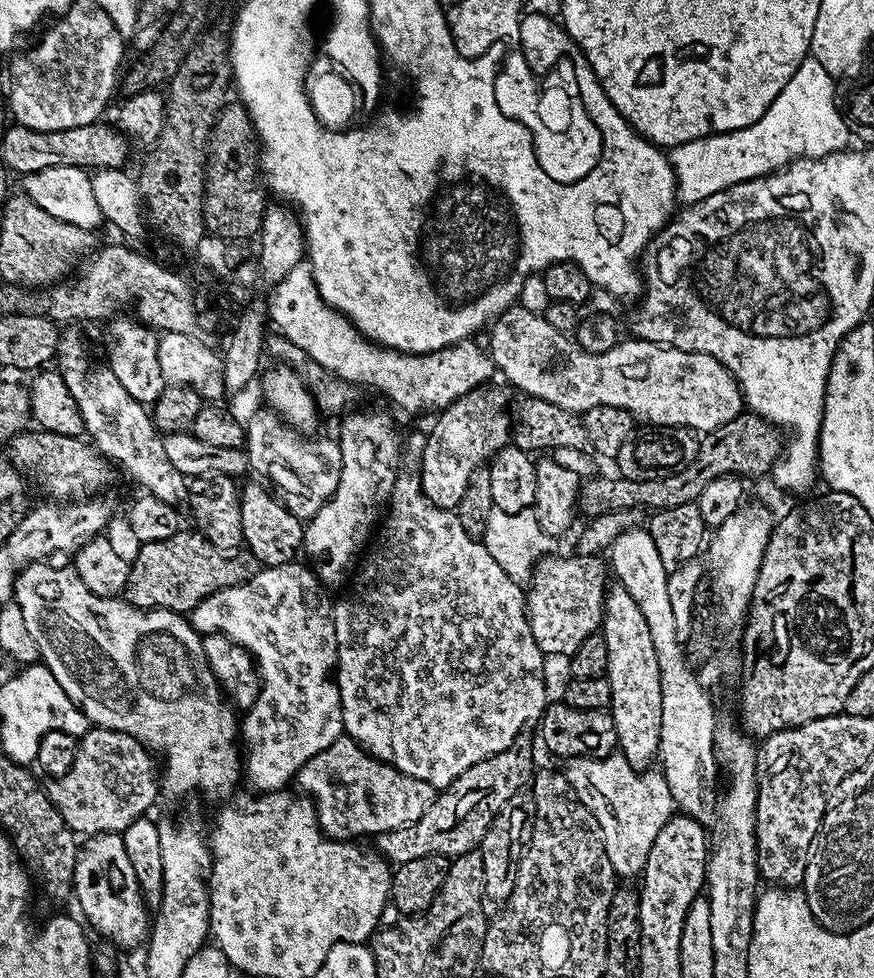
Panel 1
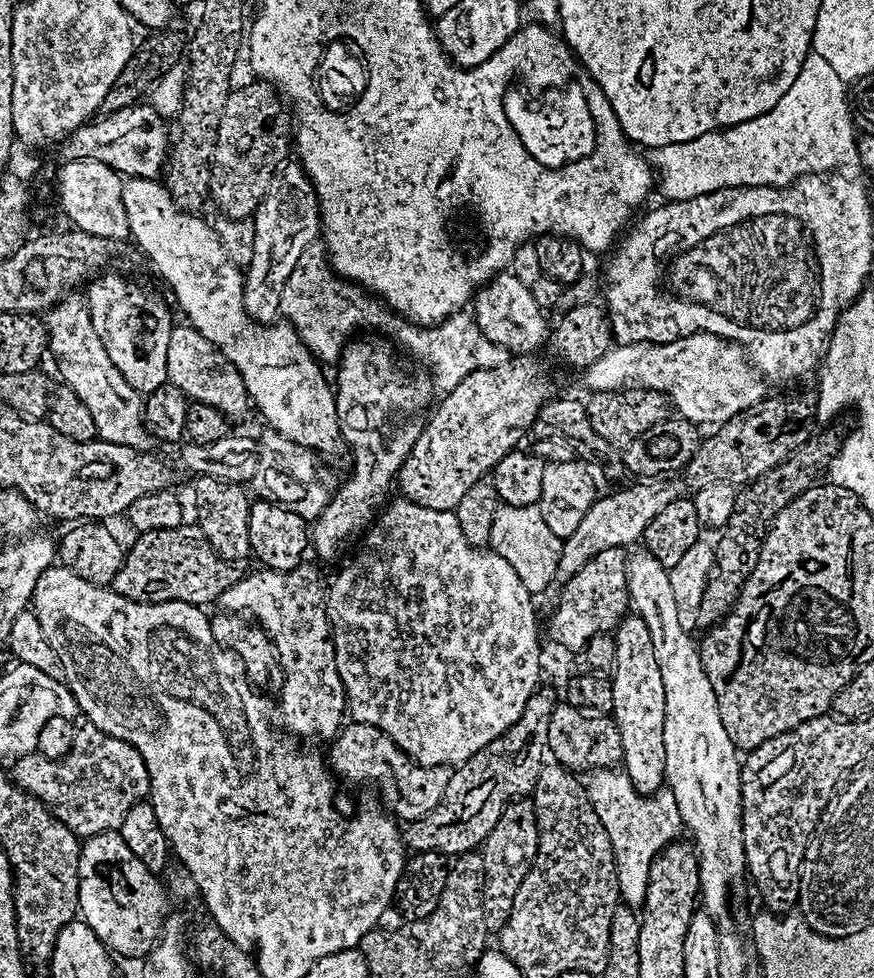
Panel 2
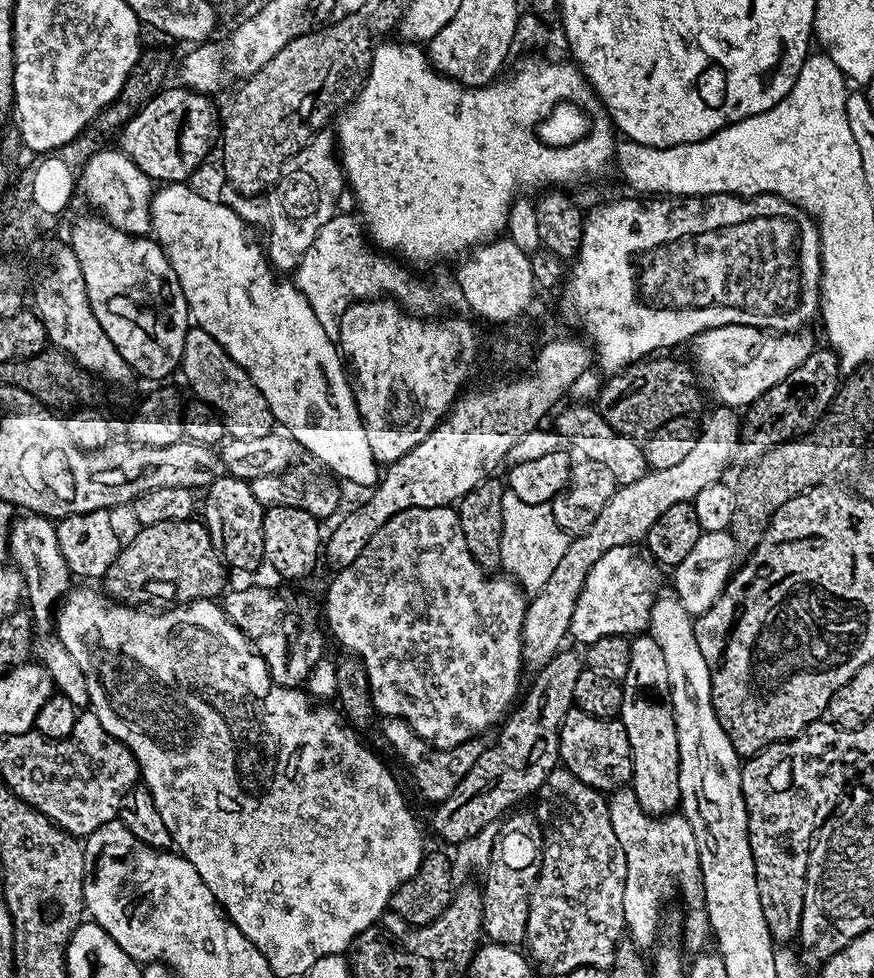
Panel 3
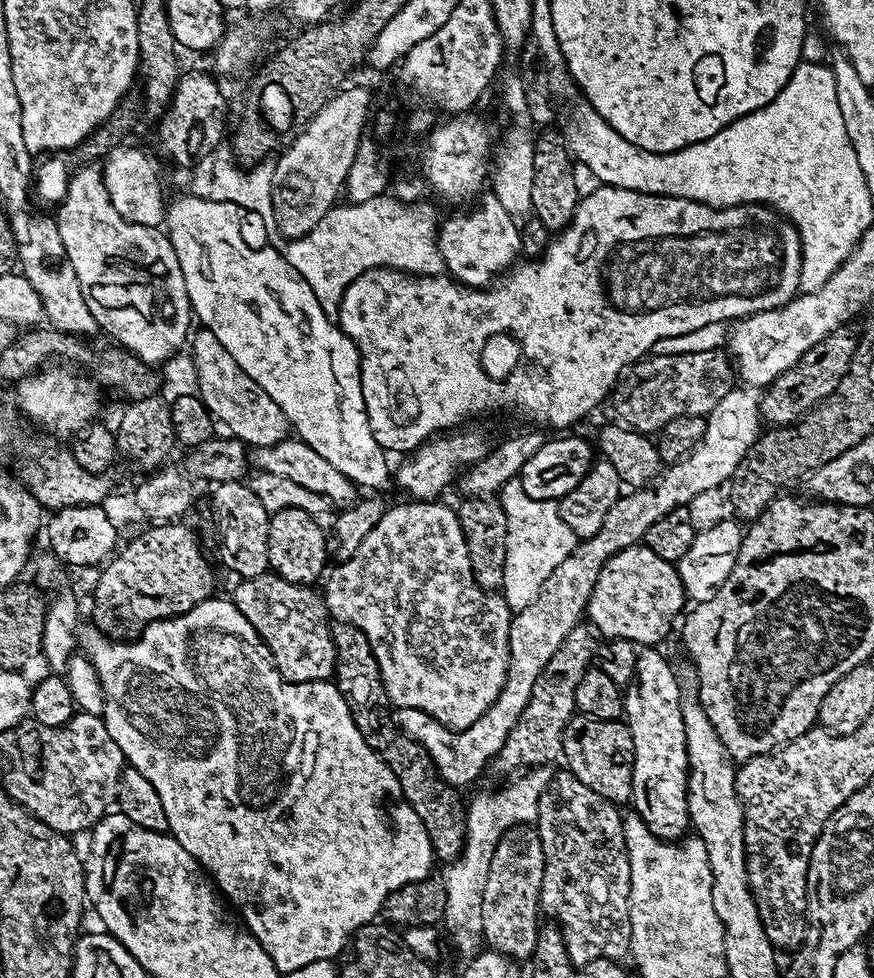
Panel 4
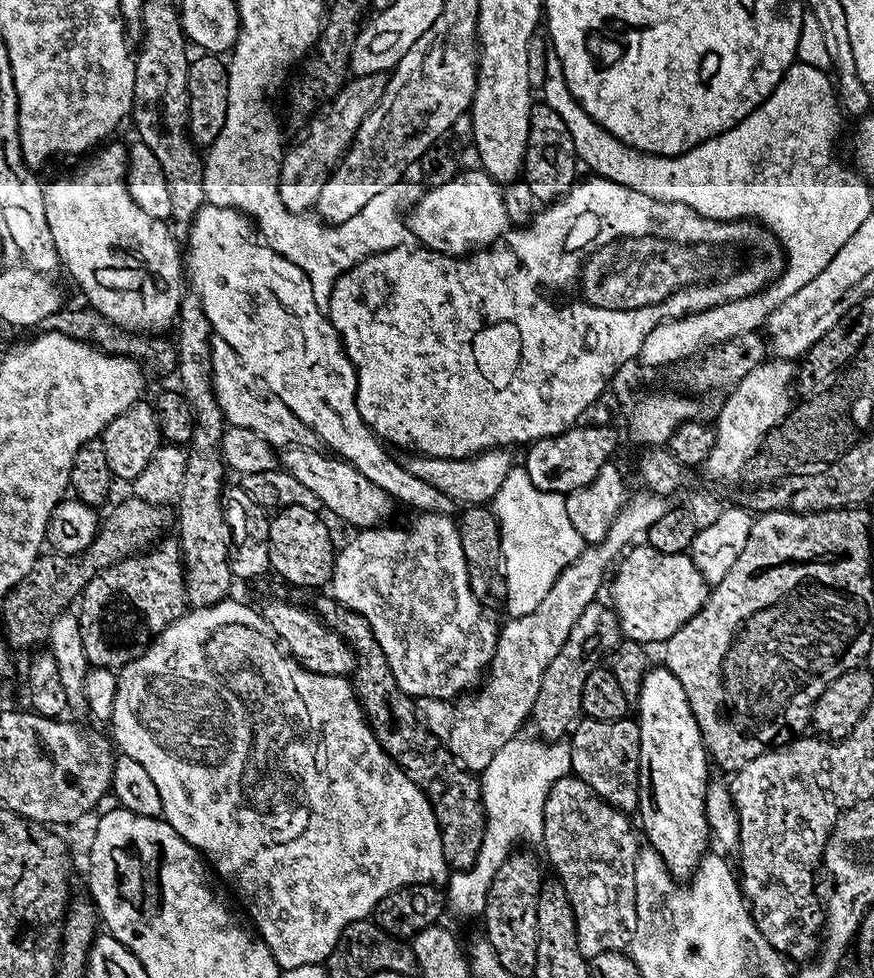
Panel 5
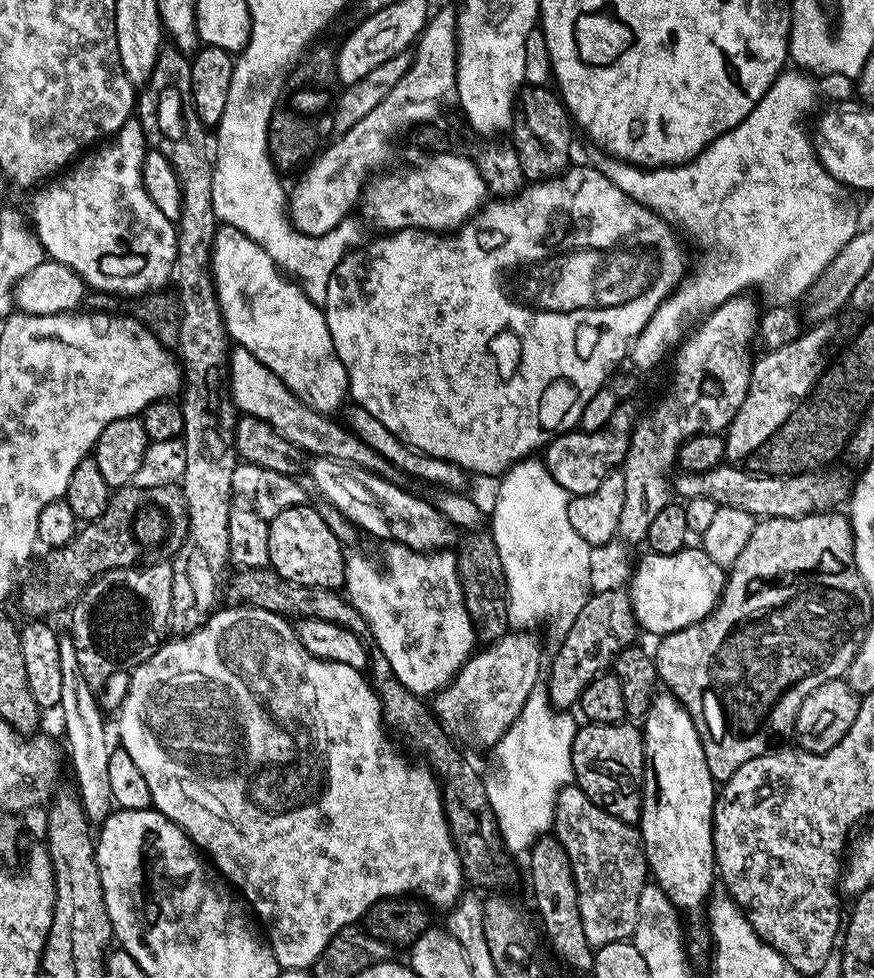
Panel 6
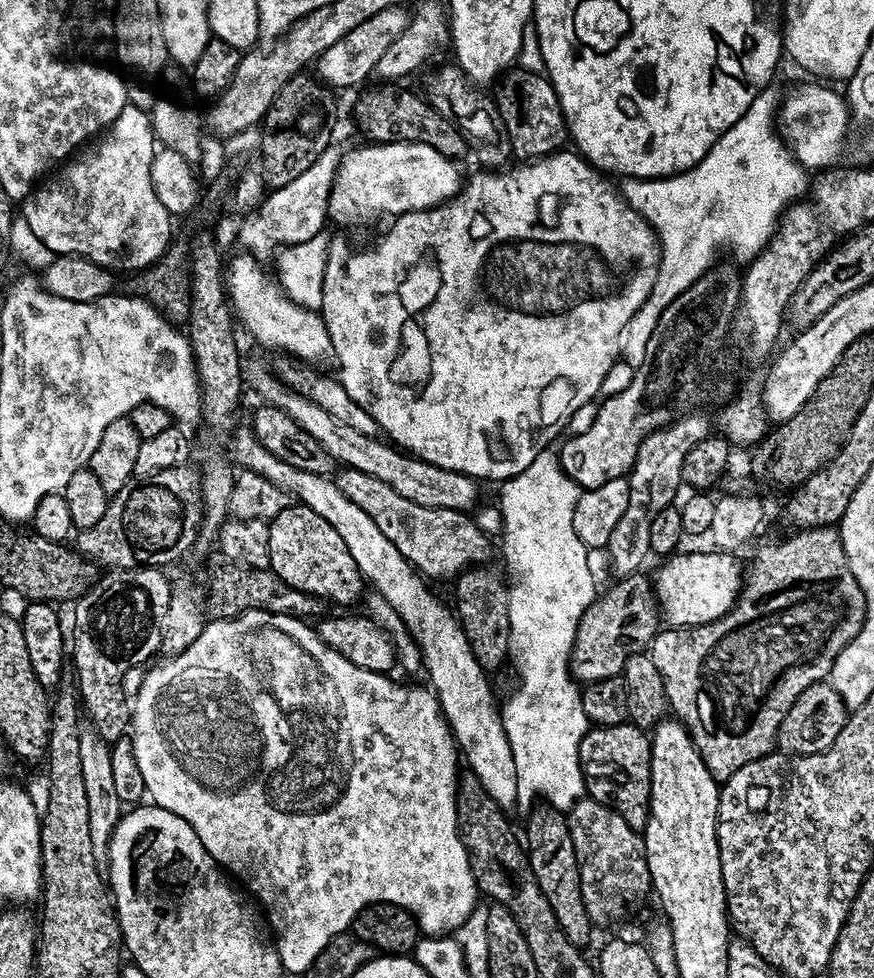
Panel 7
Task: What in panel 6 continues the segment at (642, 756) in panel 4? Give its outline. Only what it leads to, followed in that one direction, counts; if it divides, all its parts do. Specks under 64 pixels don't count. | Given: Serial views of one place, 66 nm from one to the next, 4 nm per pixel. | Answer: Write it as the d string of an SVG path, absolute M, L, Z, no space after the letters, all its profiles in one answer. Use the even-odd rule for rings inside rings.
M664 690L653 695L648 715L642 720L642 731L644 805L638 831L644 842L648 871L675 908L685 913L703 909L718 880L716 841L712 839L717 781L706 766L706 754L690 714L671 692Z

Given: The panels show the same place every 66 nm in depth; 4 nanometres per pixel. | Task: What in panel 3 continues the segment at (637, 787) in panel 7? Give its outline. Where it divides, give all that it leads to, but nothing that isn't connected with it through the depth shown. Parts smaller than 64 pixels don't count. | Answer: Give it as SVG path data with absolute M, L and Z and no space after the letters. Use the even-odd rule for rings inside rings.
M572 707L566 718L560 723L560 758L559 763L573 772L586 786L595 788L601 794L611 794L623 789L632 779L632 751L630 738L626 738L626 730L619 719L603 720L586 714L578 707Z

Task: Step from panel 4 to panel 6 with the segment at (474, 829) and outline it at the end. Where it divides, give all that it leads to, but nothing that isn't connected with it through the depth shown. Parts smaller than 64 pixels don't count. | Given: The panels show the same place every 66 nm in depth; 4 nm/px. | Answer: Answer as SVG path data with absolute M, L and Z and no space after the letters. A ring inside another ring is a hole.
M535 690L526 699L517 720L509 726L494 748L494 753L500 759L500 773L488 780L488 797L496 815L499 839L509 853L527 853L532 845L553 827L556 818L556 799L573 783L572 743L576 737L578 720L568 715L572 714L554 707L547 691Z

